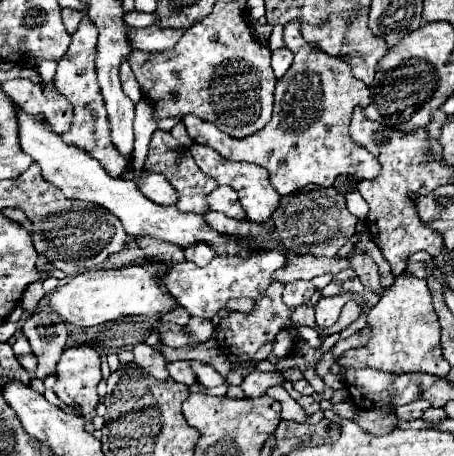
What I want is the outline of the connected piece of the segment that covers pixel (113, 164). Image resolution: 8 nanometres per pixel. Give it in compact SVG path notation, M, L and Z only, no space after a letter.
M84 16L78 30L72 34L70 48L58 60L58 70L56 70L54 84L56 84L58 92L64 94L70 100L70 104L74 106L74 124L72 124L70 132L62 134L64 142L88 150L88 154L94 156L106 168L106 172L116 178L116 176L122 174L122 170L128 168L128 158L122 156L114 148L114 144L110 144L110 120L106 116L106 106L104 106L104 100L102 100L102 92L98 88L95 70L94 50L96 50L96 38L98 38L98 30L90 22L90 18Z

